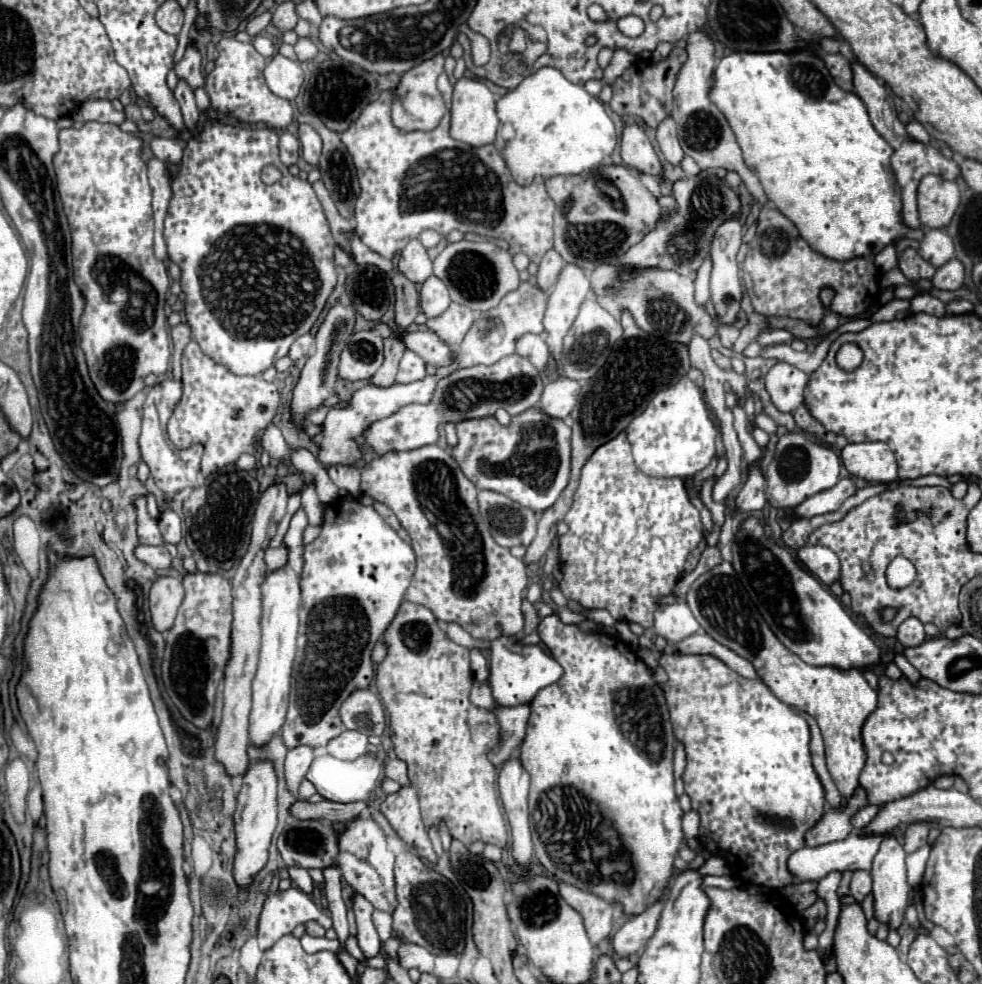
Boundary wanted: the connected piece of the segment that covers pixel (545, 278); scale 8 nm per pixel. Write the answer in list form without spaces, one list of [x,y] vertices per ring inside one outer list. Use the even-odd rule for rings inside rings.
[[[551,248],[551,250],[545,254],[545,258],[541,260],[541,264],[539,264],[537,286],[539,286],[541,290],[549,290],[549,288],[557,282],[557,278],[559,278],[559,274],[561,274],[563,266],[565,266],[565,260],[561,258],[561,254],[557,254],[557,250]]]

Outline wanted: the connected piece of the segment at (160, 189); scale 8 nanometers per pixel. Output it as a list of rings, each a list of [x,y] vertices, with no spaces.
[[[157,158],[149,160],[149,184],[153,188],[153,216],[155,216],[155,252],[163,260],[167,258],[167,246],[163,240],[163,218],[169,208],[169,200],[173,196],[171,182],[167,178],[165,164]]]

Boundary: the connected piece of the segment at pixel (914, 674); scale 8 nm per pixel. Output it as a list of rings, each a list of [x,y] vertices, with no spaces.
[[[895,654],[895,660],[893,660],[895,664],[897,664],[897,668],[911,680],[911,682],[917,682],[921,676],[919,676],[919,672],[907,662],[907,658],[903,656],[903,654]]]

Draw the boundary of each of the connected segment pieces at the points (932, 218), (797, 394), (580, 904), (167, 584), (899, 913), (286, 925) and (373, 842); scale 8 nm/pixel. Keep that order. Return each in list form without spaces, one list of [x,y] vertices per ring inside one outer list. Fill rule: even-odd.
[[[927,174],[919,182],[917,200],[921,224],[925,228],[945,228],[949,226],[959,206],[961,192],[957,182],[949,182],[935,174]]]
[[[777,362],[765,378],[765,390],[771,396],[771,402],[781,412],[793,412],[803,404],[803,390],[809,376],[787,362]]]
[[[559,882],[559,892],[565,898],[565,902],[581,914],[587,936],[593,944],[599,944],[601,940],[605,940],[611,934],[613,910],[615,910],[613,902],[605,902],[603,898],[599,898],[591,892],[579,890],[565,882]]]
[[[161,576],[155,580],[149,596],[149,608],[153,624],[159,632],[173,626],[177,610],[183,602],[183,594],[183,584],[177,576]]]
[[[895,836],[881,842],[881,850],[873,860],[873,896],[875,918],[887,922],[891,928],[903,924],[903,914],[909,902],[909,884],[905,870],[905,850]]]
[[[289,888],[285,892],[277,892],[265,900],[263,912],[259,916],[259,946],[261,950],[271,948],[281,936],[291,934],[295,926],[305,924],[309,920],[319,922],[323,928],[331,928],[331,914],[327,910],[319,910],[317,904],[299,888]]]
[[[357,818],[347,824],[347,830],[339,836],[339,868],[347,884],[363,894],[377,910],[393,914],[397,908],[395,880],[393,880],[395,854],[387,848],[383,830],[371,822],[371,818]]]

